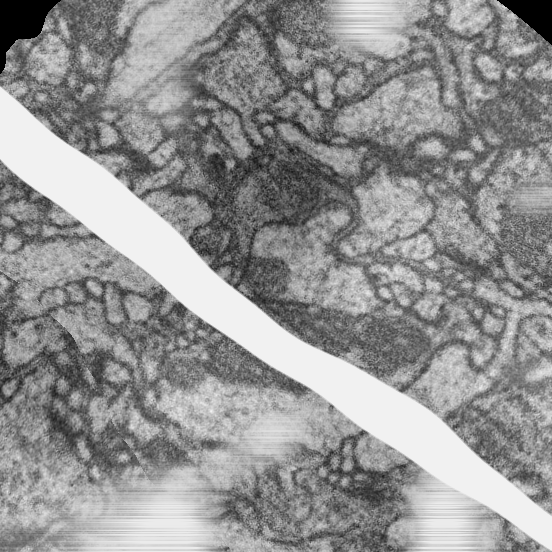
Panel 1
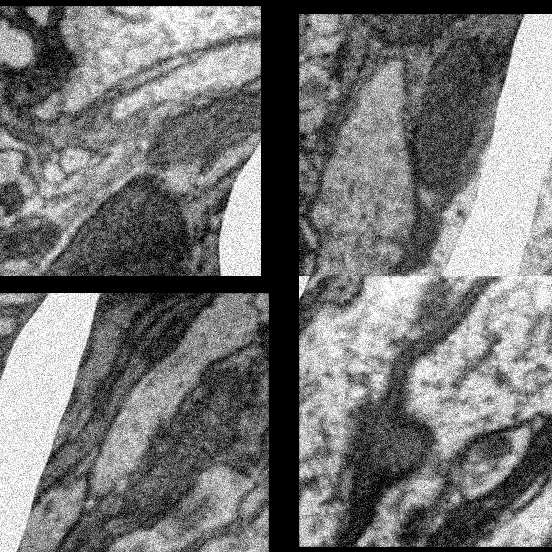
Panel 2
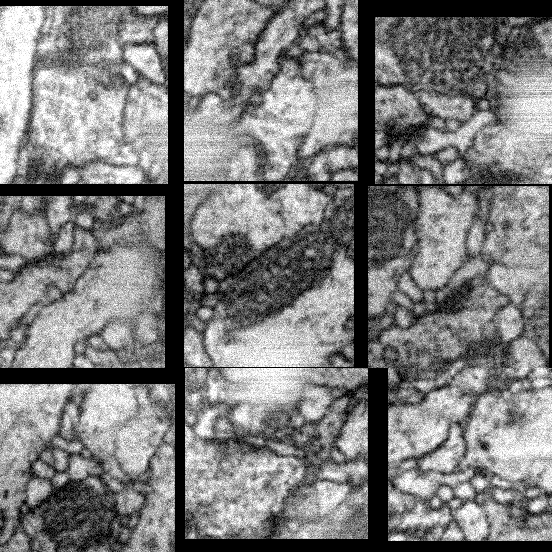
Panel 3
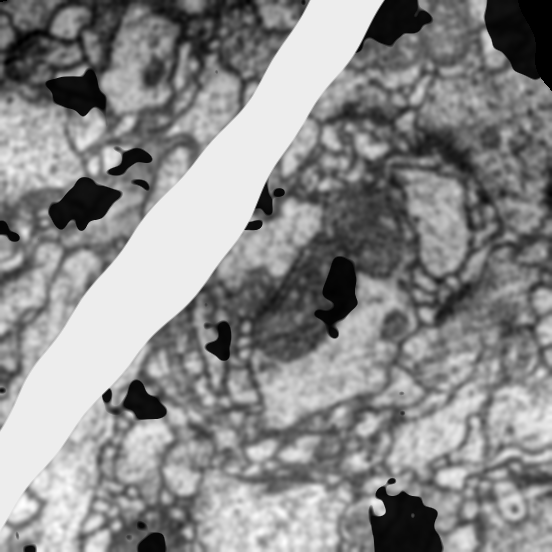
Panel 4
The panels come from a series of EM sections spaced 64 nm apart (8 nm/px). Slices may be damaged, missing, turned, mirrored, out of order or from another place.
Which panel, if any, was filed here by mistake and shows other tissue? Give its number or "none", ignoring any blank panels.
2

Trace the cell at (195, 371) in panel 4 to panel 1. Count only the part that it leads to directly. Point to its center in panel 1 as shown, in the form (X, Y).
(137, 308)

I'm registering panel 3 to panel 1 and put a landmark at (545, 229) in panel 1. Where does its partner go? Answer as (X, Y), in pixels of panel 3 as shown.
(431, 45)

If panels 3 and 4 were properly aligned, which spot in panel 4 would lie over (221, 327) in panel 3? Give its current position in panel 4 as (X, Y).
(262, 362)

